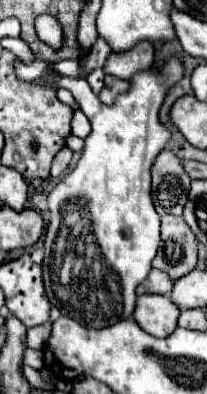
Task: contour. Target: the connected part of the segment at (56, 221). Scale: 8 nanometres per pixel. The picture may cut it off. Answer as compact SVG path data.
M167 60L163 74L139 72L131 78L129 92L117 96L115 104L105 106L91 90L85 78L69 78L63 74L53 74L41 78L45 86L59 90L67 88L79 108L91 122L91 134L85 138L83 154L73 172L69 172L47 196L51 222L45 234L45 260L43 260L43 284L47 298L61 314L77 320L87 328L107 328L125 318L133 316L135 310L135 288L147 278L151 270L151 260L159 248L159 214L155 212L151 200L151 164L155 156L165 148L169 140L169 130L159 122L159 108L165 98L165 90L175 84L183 74L179 60Z

